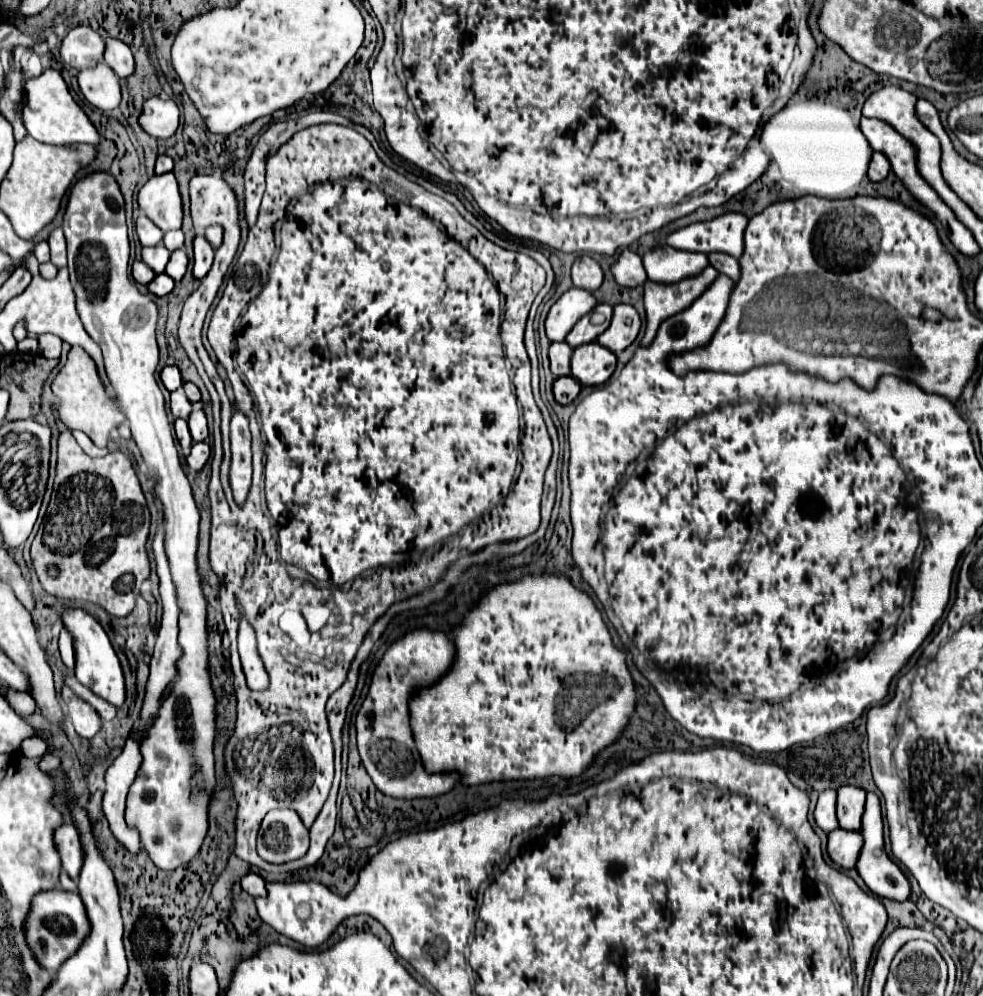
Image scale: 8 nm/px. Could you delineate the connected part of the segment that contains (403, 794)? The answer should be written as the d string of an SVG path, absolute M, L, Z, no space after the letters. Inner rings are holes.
M413 629L405 637L393 641L381 661L377 663L367 697L357 713L357 749L361 763L365 765L375 787L397 799L415 799L415 797L435 797L447 793L457 783L455 775L429 775L425 773L415 741L409 731L409 697L417 687L431 685L437 681L453 661L453 643L441 631ZM373 711L375 719L371 721L367 713Z

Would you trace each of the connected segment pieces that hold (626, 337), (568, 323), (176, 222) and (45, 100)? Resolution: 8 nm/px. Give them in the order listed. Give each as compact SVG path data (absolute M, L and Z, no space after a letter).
M619 303L613 307L613 319L609 329L597 337L597 343L601 343L613 353L619 353L635 341L639 329L641 329L641 319L635 307L627 303Z
M571 287L549 309L545 329L549 341L565 341L569 329L595 307L597 299L579 287Z
M153 175L139 189L139 207L161 231L181 229L183 203L175 175Z
M47 69L39 77L29 79L23 89L25 89L23 123L33 139L47 143L47 145L57 145L57 147L69 147L77 143L87 143L87 145L97 147L101 143L101 135L97 127L91 123L85 111L73 101L59 71Z

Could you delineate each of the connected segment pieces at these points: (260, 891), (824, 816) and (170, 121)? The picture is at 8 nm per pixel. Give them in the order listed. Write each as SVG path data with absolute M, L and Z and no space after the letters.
M247 873L243 879L241 879L241 887L243 891L247 891L249 895L253 897L263 897L267 895L267 889L265 889L265 879L257 873Z
M825 789L819 793L819 799L817 799L817 807L815 807L815 823L825 831L833 831L839 827L837 823L837 817L835 817L835 789Z
M151 97L143 105L143 115L139 117L139 123L149 135L157 139L167 139L175 133L179 125L179 107L173 99Z

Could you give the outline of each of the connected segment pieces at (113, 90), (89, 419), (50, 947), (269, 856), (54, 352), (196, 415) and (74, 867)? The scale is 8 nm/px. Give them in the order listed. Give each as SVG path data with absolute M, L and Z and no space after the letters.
M107 63L83 69L79 73L79 89L85 95L85 99L101 111L117 109L121 103L119 77L115 77L113 69Z
M79 345L69 351L67 363L57 373L55 381L51 383L51 389L61 399L59 419L67 425L67 429L71 429L71 431L81 429L83 433L87 433L91 437L91 441L97 447L107 447L111 431L117 429L125 421L125 417L119 411L119 407L115 405L115 401L111 397L107 397L107 391L99 377L95 361L87 353L83 353L83 349Z
M51 889L35 895L35 909L31 909L31 913L31 921L27 921L27 941L31 941L31 949L35 949L35 957L43 961L43 967L57 971L61 963L79 951L91 933L91 921L85 905L77 891Z
M273 809L265 815L257 851L269 863L301 859L309 849L309 829L293 809Z
M47 333L47 335L39 337L39 353L43 357L47 357L47 359L59 357L61 355L61 345L63 345L63 341L59 341L57 335L49 335Z
M195 409L189 417L189 429L191 429L191 437L195 443L205 441L207 439L207 417L203 413L203 409Z
M71 823L63 825L61 829L55 831L55 841L57 841L57 849L61 853L63 869L69 873L69 877L73 881L77 881L81 867L85 863L85 851L83 851L83 843L79 839L77 827Z

